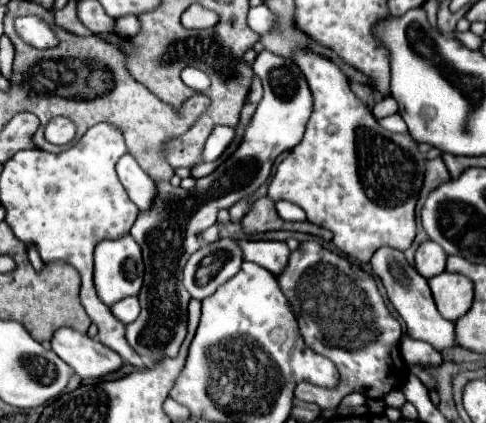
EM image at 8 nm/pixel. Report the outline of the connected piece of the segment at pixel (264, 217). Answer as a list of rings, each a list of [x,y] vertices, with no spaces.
[[[259,198],[253,202],[251,210],[243,216],[241,220],[243,232],[245,234],[263,234],[263,232],[271,232],[271,230],[291,230],[291,232],[303,232],[303,234],[313,234],[317,238],[323,240],[331,240],[331,232],[323,230],[319,226],[313,226],[311,222],[285,222],[277,216],[275,204],[273,200]]]

